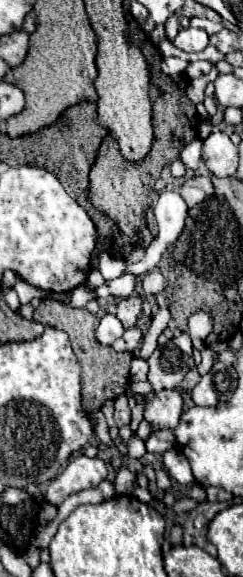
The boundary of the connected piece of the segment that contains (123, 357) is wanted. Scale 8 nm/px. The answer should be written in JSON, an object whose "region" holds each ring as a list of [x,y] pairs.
{"region":[[[46,298],[34,310],[34,320],[44,326],[60,328],[70,336],[74,354],[78,356],[78,362],[82,366],[82,404],[88,412],[98,410],[98,408],[102,408],[102,404],[106,400],[114,400],[120,394],[124,394],[124,386],[130,381],[130,362],[132,362],[134,354],[132,352],[116,352],[114,348],[102,346],[94,336],[94,330],[98,324],[98,318],[94,314],[90,314],[84,308],[82,310],[70,308],[68,304],[60,302],[60,300]]]}

